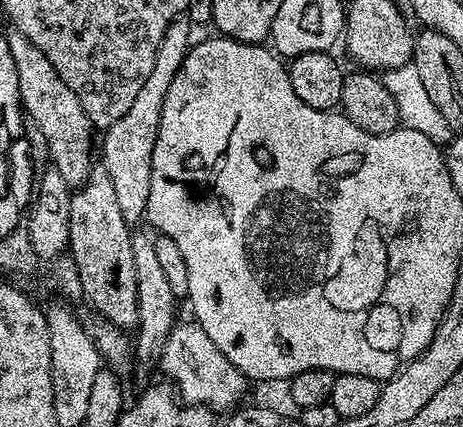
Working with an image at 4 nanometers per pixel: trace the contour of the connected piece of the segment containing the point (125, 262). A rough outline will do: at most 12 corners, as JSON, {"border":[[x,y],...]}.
{"border":[[105,167],[71,195],[80,295],[137,328],[132,231]]}

